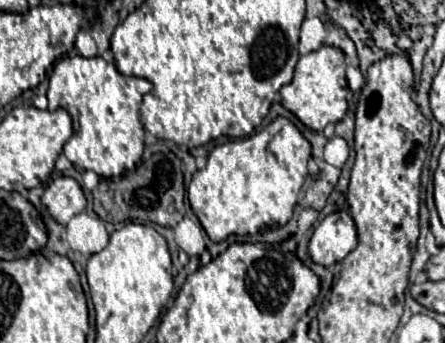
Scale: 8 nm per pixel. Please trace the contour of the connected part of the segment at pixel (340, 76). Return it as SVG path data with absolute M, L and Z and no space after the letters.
M320 47L308 55L302 55L296 63L292 83L280 89L280 103L292 111L306 127L322 131L328 123L338 123L346 115L348 107L348 85L346 85L346 57L342 49Z

